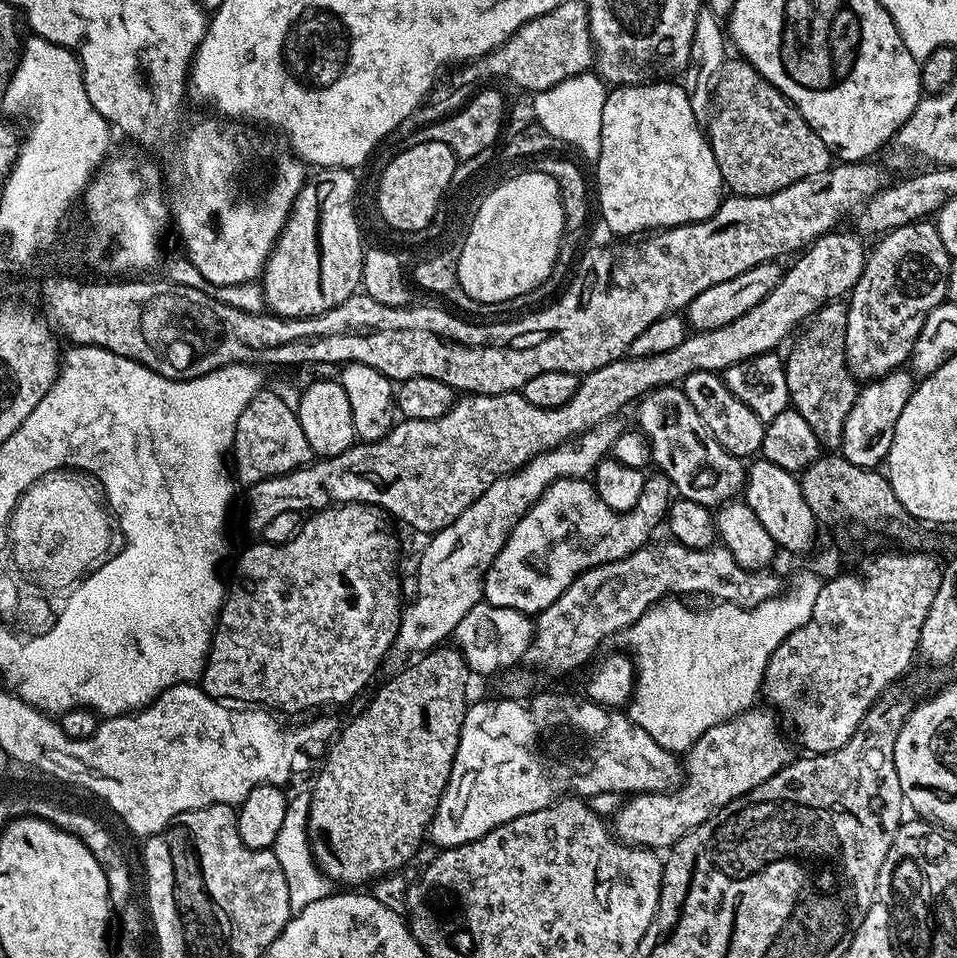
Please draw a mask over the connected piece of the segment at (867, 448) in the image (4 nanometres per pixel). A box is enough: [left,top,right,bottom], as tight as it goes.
[839,370,914,469]

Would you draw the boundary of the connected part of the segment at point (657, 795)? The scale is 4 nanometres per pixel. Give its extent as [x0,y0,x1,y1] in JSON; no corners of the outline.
[614,706,793,850]

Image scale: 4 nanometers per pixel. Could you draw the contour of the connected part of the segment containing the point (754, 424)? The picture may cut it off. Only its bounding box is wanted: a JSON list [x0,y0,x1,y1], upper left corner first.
[682,370,765,458]

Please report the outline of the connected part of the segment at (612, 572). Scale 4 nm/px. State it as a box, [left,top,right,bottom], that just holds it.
[524,542,781,672]

